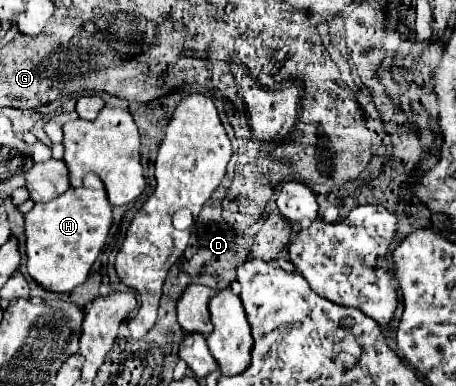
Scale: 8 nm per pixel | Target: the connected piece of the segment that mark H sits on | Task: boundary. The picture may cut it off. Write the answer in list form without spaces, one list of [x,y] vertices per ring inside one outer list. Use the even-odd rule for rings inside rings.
[[[87,175],[87,185],[79,189],[69,189],[63,195],[55,197],[49,203],[35,203],[35,207],[25,213],[25,253],[27,253],[27,271],[31,279],[51,293],[69,293],[73,287],[85,283],[99,251],[105,245],[111,227],[111,205],[105,197],[105,187],[99,177]]]

